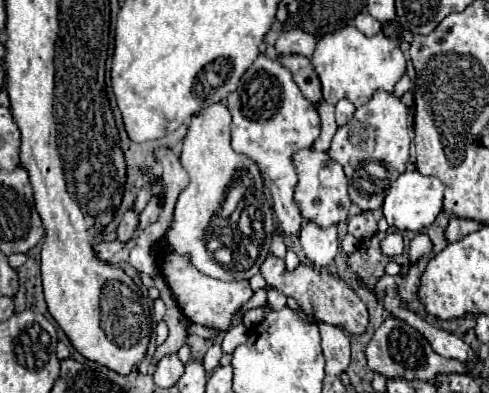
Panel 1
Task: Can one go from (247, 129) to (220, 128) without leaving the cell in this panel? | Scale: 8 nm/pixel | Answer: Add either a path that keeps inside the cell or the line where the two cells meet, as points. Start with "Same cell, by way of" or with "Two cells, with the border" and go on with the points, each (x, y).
Two cells, with the border (225, 102), (232, 115), (232, 148), (256, 162), (267, 192)

